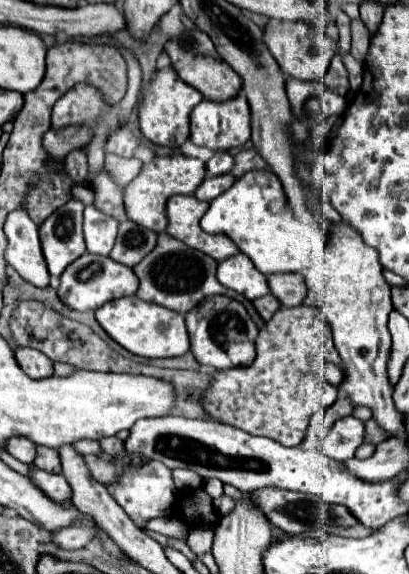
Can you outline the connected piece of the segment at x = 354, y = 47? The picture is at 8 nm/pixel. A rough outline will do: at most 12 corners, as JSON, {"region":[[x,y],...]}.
{"region":[[361,18],[351,20],[351,50],[363,62],[369,30]]}

